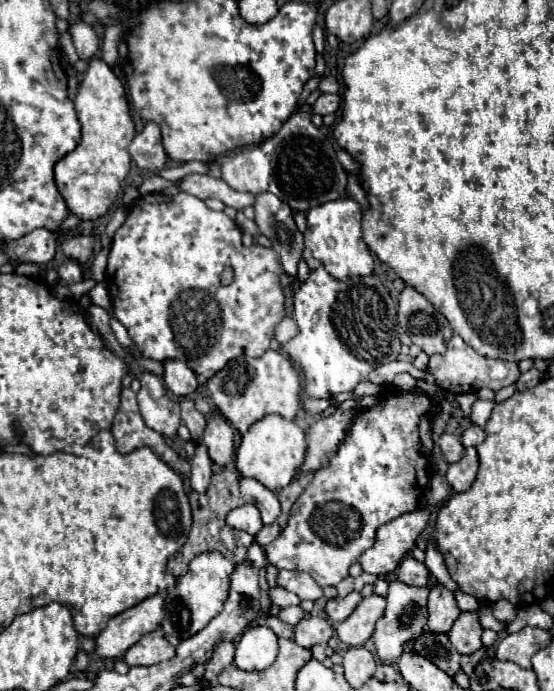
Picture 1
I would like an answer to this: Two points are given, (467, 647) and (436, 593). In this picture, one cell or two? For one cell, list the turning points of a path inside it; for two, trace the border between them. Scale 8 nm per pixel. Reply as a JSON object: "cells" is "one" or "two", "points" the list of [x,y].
{"cells":"two","points":[[448,634],[450,632],[450,629],[452,629],[452,627],[454,626],[456,619],[459,619],[460,613],[463,612]]}

